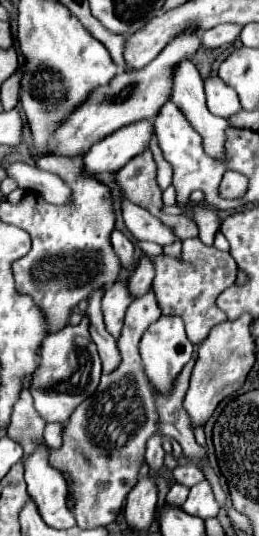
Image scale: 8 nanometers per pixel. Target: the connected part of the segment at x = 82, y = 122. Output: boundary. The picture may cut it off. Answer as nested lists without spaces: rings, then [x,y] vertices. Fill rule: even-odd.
[[[187,28],[181,34],[177,34],[163,50],[161,54],[147,64],[145,68],[137,70],[137,72],[123,72],[119,76],[115,76],[107,86],[97,88],[85,102],[83,106],[79,106],[65,122],[61,128],[57,128],[57,132],[51,138],[49,148],[53,150],[53,154],[65,154],[65,156],[75,156],[81,152],[87,152],[97,140],[105,138],[107,134],[119,130],[121,126],[127,126],[131,122],[137,120],[153,120],[159,112],[159,108],[171,100],[171,92],[173,92],[173,72],[175,66],[185,60],[191,58],[197,48],[201,46],[201,38],[199,38],[199,30],[197,28]]]

